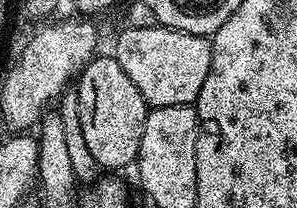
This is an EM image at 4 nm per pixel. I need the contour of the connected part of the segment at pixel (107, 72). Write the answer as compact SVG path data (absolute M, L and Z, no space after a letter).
M94 56L92 61L85 64L75 81L75 90L78 95L79 121L82 123L84 142L91 151L92 158L100 168L105 171L121 171L136 162L139 155L139 143L143 143L143 127L150 111L150 106L146 105L143 95L139 95L139 87L131 83L127 71L119 67L116 56L101 57Z

